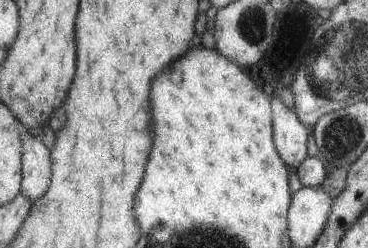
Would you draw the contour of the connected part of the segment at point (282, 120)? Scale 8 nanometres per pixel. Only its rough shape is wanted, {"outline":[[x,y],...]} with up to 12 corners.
{"outline":[[276,94],[274,140],[290,172],[309,157],[309,128]]}

